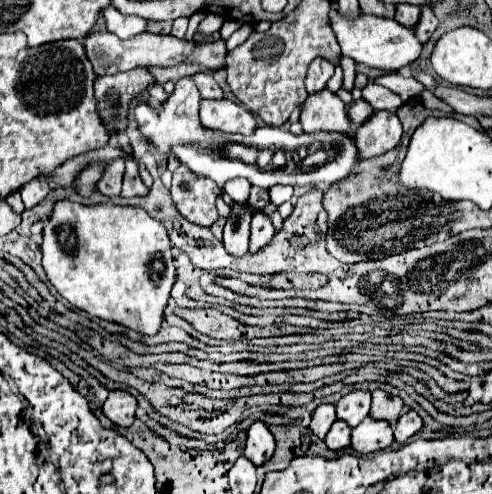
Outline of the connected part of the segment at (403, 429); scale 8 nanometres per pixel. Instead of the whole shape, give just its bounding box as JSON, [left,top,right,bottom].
[395,409,423,443]

